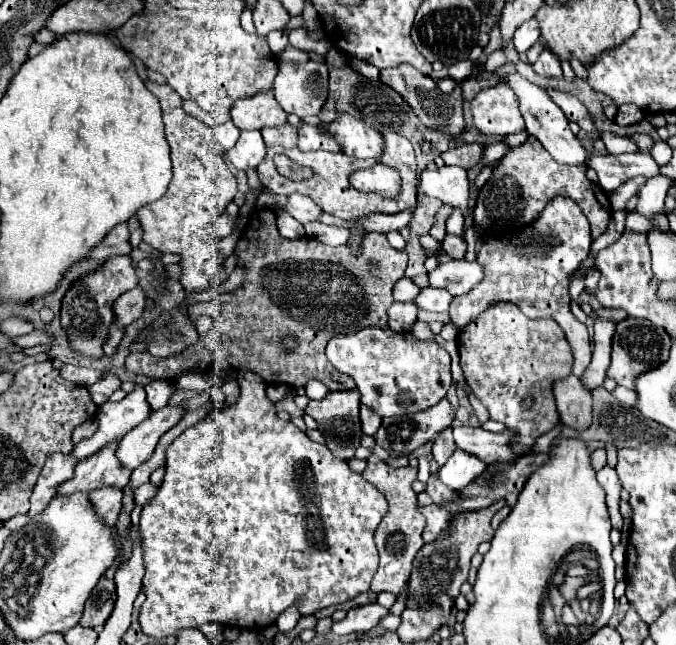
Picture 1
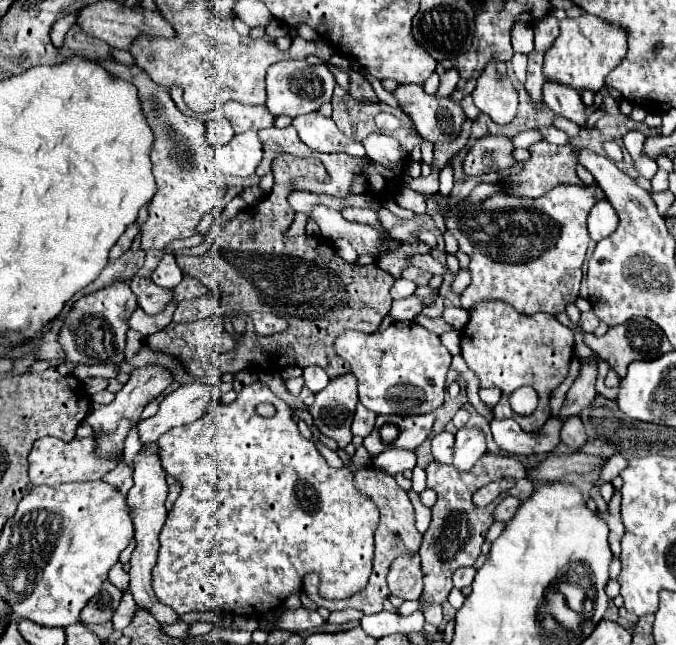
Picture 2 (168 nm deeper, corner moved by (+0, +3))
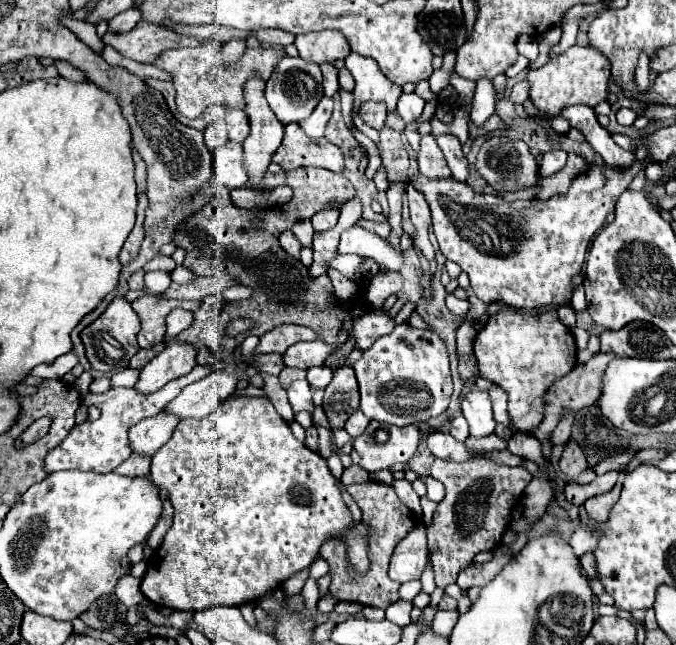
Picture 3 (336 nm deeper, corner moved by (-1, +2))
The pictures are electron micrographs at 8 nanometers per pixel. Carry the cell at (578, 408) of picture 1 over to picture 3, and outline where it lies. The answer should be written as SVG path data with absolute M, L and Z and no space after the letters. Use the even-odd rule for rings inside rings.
M569 442L563 450L563 456L559 460L559 470L563 474L563 478L567 482L577 482L579 474L583 470L587 470L587 460L585 460L585 454L583 454L583 448L579 448L579 444L575 442Z

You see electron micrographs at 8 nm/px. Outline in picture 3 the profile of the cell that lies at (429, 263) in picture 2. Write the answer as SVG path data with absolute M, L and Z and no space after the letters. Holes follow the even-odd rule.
M351 226L341 234L337 254L361 254L373 258L379 266L385 266L393 272L397 272L403 264L401 252L395 252L393 246L379 238L377 234L371 234L359 226Z

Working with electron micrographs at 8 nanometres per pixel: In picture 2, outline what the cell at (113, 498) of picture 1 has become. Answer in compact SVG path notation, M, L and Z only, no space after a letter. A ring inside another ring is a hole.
M122 461L122 463L118 463L118 465L116 465L116 469L114 469L114 471L106 473L106 475L102 477L102 481L106 481L106 483L114 485L122 495L126 495L126 493L128 493L128 489L132 487L132 471L130 471L130 467Z

